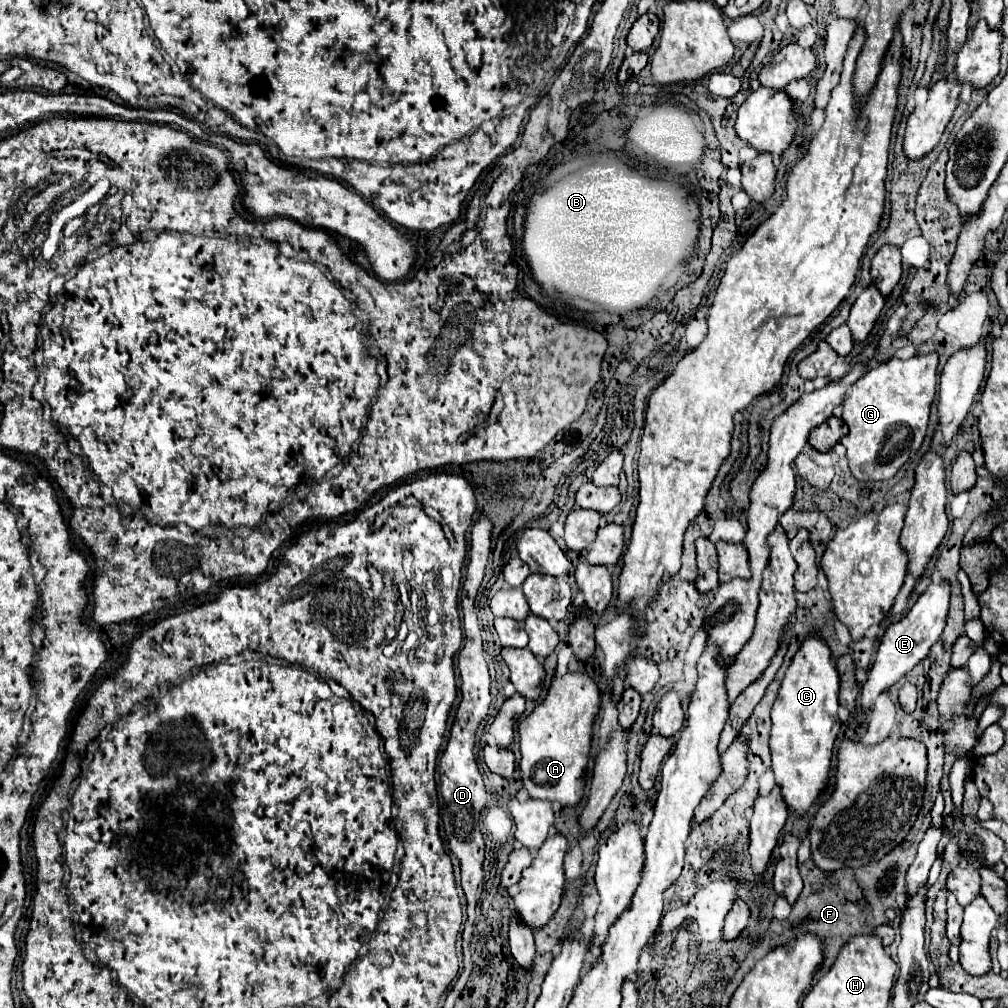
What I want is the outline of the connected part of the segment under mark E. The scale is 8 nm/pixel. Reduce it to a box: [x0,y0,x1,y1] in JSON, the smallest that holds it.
[860,582,950,710]

